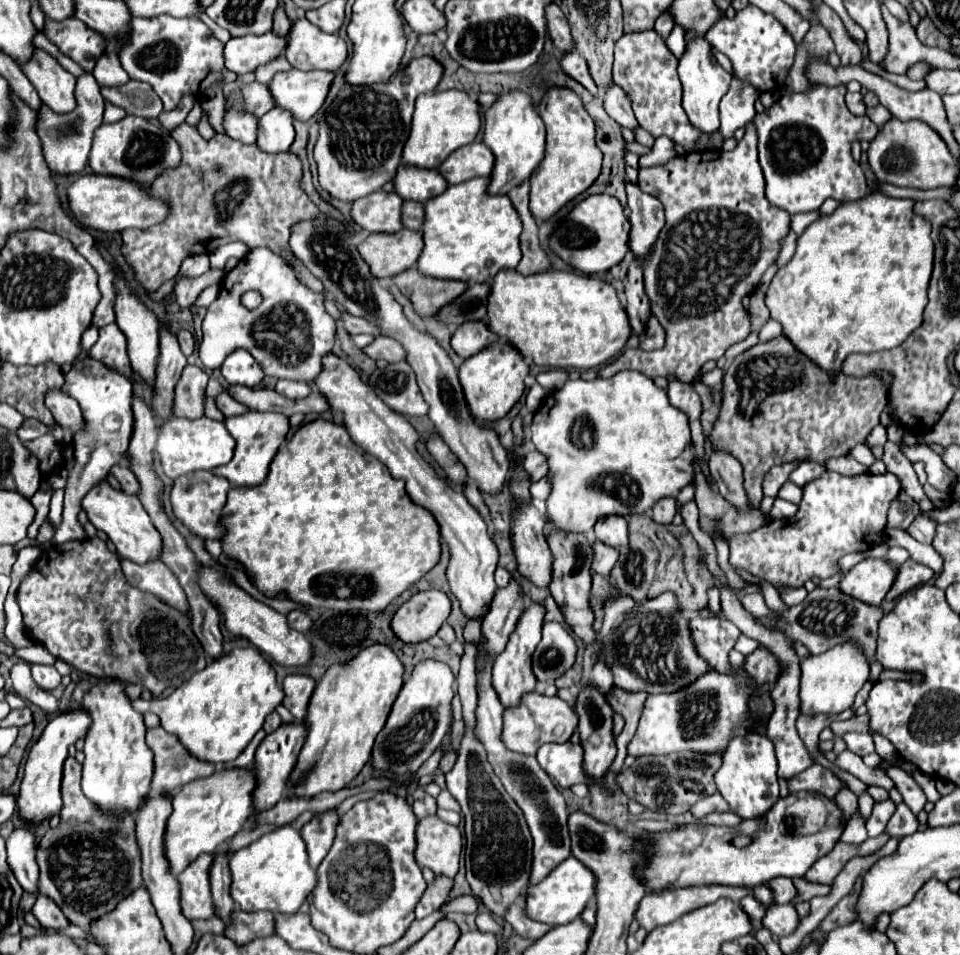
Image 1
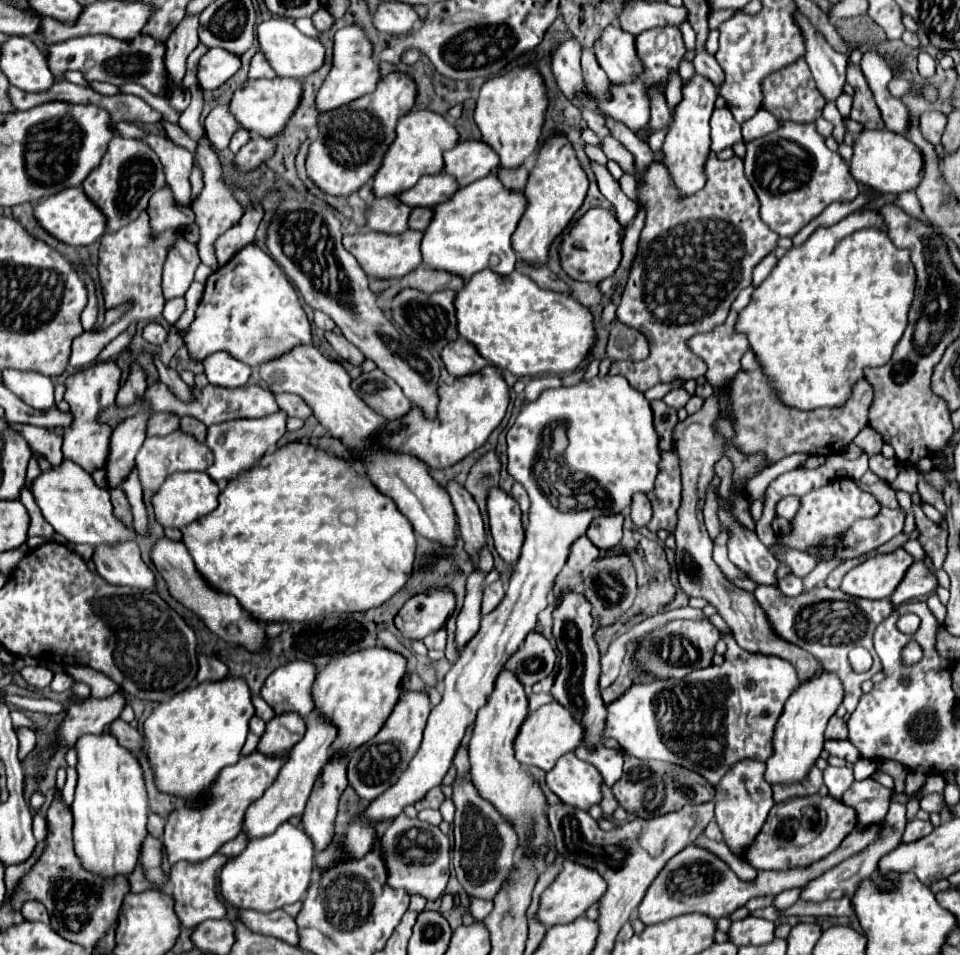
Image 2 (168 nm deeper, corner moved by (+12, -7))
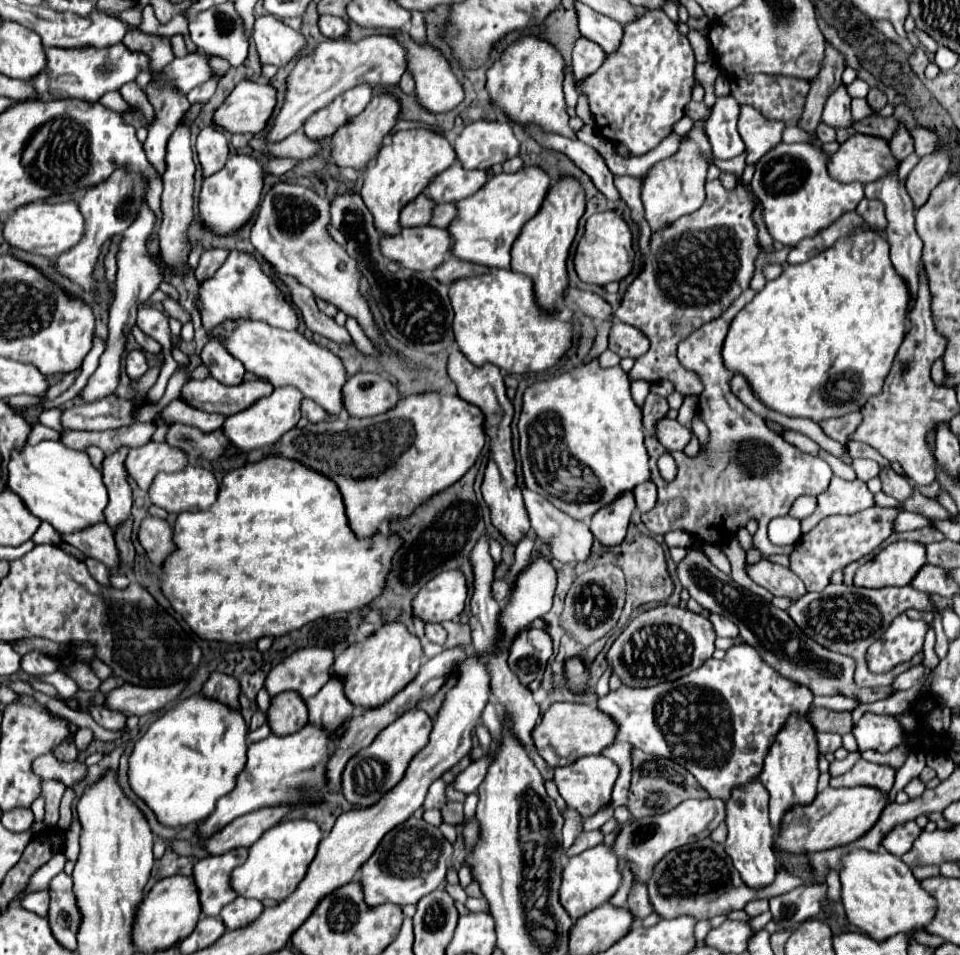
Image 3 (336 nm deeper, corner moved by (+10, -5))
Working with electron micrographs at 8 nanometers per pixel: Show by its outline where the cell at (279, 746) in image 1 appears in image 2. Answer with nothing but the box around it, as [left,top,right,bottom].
[258,715,306,755]

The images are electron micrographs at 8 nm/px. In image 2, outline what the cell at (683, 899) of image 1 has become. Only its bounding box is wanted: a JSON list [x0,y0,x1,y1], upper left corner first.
[638,825,880,925]

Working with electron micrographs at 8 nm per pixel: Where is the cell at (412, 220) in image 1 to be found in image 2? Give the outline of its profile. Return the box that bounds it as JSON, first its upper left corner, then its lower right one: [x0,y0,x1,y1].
[408,207,432,231]

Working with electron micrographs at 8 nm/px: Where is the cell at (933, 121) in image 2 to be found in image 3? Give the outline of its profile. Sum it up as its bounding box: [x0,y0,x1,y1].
[910,127,938,157]

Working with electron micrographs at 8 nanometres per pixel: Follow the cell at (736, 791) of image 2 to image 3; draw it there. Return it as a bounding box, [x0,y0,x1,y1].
[724,779,778,889]

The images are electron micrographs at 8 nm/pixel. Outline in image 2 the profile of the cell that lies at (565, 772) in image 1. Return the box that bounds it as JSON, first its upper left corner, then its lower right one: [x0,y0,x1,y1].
[546,753,602,809]

